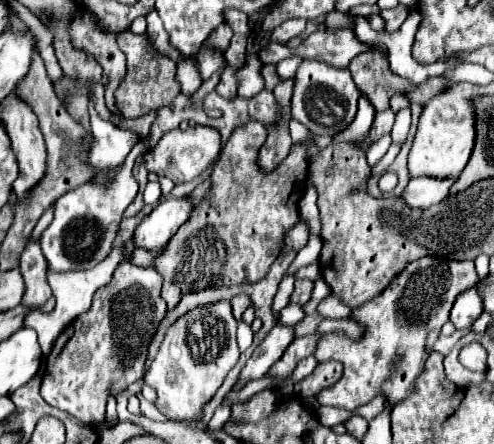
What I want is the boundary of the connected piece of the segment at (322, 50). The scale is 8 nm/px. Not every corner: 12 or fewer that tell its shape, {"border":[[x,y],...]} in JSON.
{"border":[[352,28],[312,32],[306,58],[346,68],[366,50],[388,50],[360,42]]}

